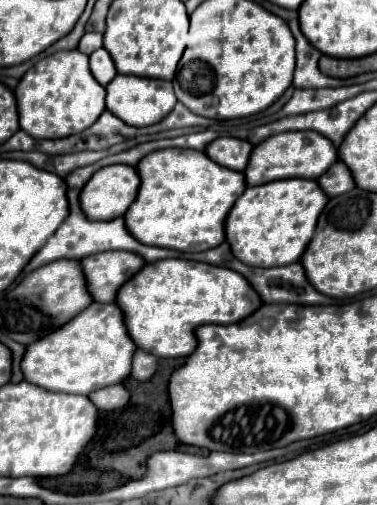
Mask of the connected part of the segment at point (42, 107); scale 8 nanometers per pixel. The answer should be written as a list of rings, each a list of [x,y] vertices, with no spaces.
[[[80,50],[56,52],[38,60],[18,82],[16,90],[20,128],[32,138],[66,138],[86,130],[104,110],[106,90],[88,68],[88,56]]]

